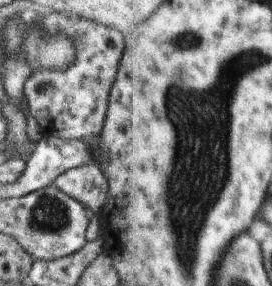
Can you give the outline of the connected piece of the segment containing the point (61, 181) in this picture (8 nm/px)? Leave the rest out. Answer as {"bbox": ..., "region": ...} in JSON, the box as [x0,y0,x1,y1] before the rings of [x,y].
{"bbox":[54,160,108,215],"region":[[[95,160],[61,173],[54,180],[54,185],[65,194],[79,199],[91,214],[99,215],[106,201],[108,182]]]}

